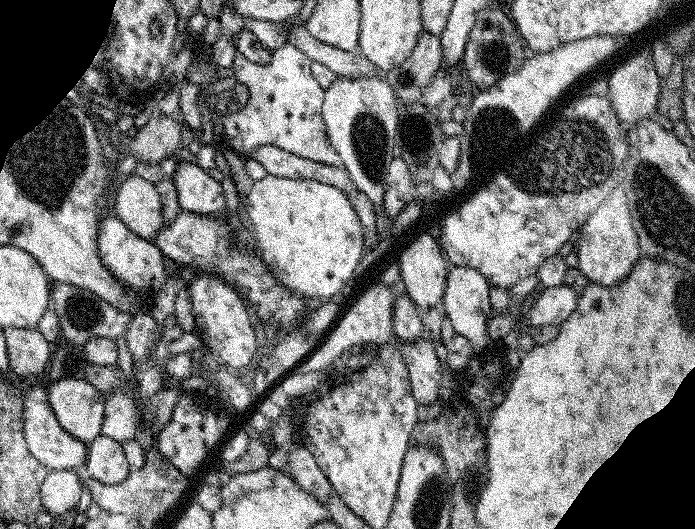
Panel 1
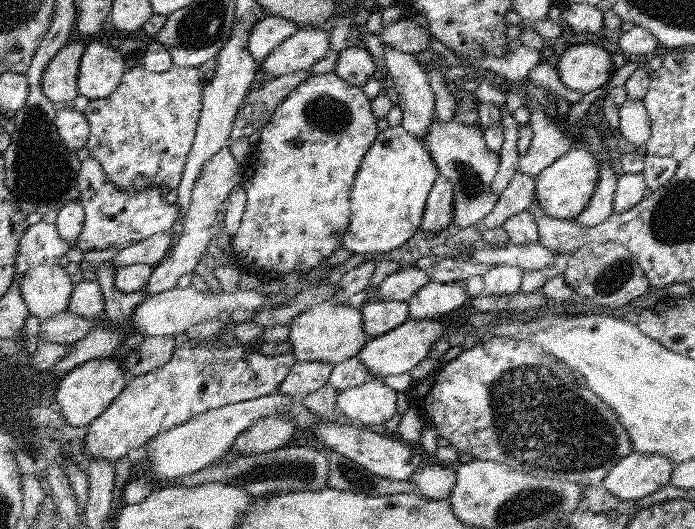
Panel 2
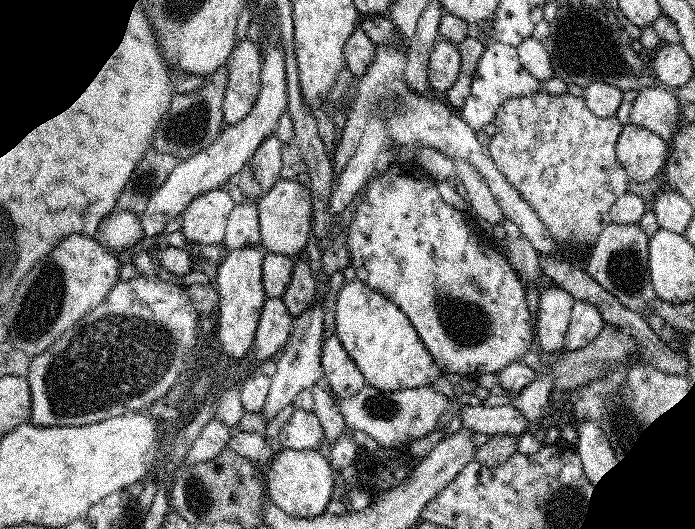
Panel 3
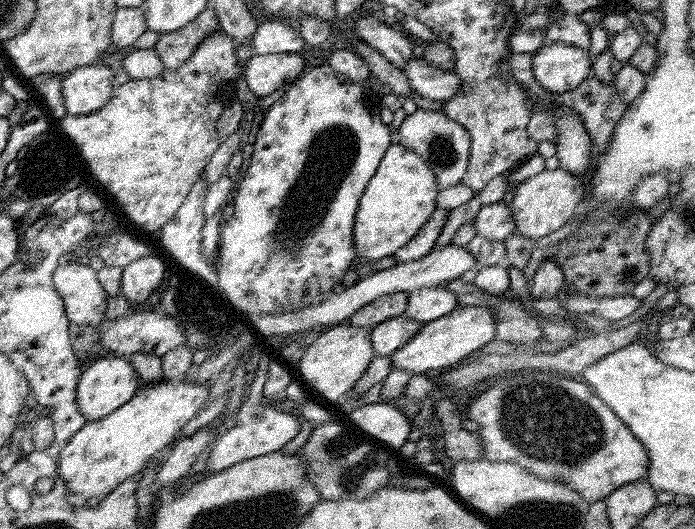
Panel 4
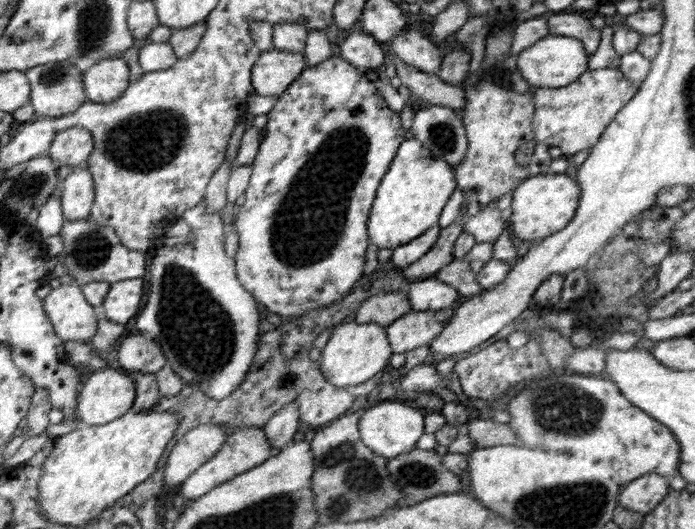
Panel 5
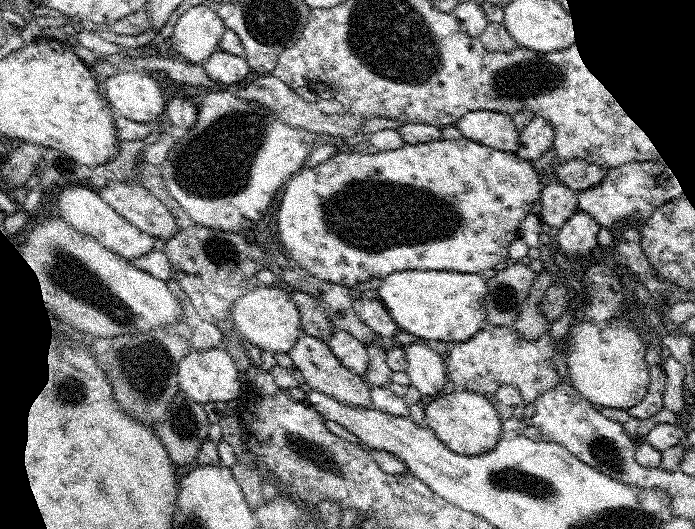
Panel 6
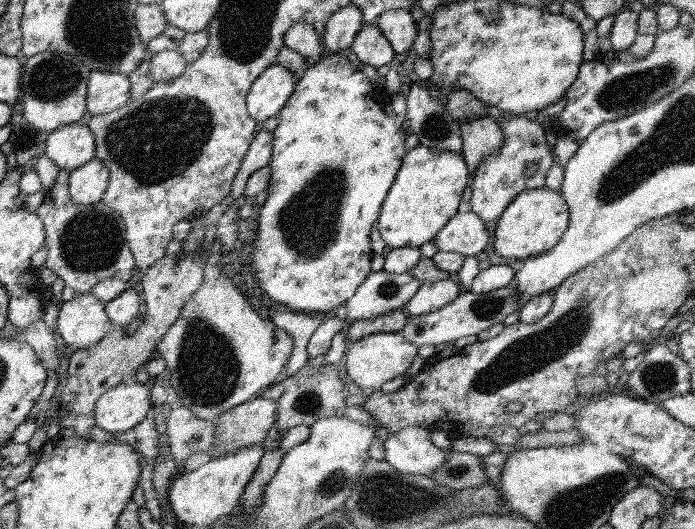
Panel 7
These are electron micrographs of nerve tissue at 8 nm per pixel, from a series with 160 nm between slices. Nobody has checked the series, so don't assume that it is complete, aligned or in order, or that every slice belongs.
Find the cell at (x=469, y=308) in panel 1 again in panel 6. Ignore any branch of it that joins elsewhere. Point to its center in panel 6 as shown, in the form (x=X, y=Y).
(x=208, y=377)

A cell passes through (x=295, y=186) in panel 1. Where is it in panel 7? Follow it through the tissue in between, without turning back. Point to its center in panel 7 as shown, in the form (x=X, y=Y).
(x=429, y=187)

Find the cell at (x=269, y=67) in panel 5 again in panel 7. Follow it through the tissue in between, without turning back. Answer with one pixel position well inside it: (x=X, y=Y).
(x=270, y=95)

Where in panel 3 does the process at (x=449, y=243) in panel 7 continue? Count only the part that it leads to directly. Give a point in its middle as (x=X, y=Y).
(x=302, y=432)

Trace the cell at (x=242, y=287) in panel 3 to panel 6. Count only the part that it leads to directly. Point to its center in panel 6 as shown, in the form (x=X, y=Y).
(x=585, y=528)

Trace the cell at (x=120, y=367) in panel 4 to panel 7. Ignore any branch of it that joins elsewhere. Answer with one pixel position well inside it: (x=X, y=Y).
(x=123, y=409)

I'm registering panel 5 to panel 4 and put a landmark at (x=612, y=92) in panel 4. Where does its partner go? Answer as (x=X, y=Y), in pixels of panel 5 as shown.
(x=614, y=90)

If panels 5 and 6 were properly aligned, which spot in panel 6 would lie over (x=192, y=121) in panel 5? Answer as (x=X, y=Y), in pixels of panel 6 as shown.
(x=424, y=67)

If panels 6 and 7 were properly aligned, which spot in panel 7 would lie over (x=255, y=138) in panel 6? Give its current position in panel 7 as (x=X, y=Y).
(x=196, y=304)

